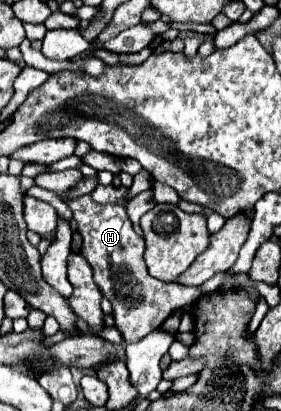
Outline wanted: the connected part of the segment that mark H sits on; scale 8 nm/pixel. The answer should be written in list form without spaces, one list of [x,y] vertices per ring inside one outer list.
[[[90,196],[66,202],[78,222],[78,232],[84,238],[82,256],[94,272],[94,282],[112,304],[114,326],[120,330],[124,342],[138,342],[146,334],[158,330],[162,322],[182,306],[190,306],[202,294],[200,288],[166,284],[152,278],[144,264],[144,240],[134,232],[124,206],[96,204]]]

